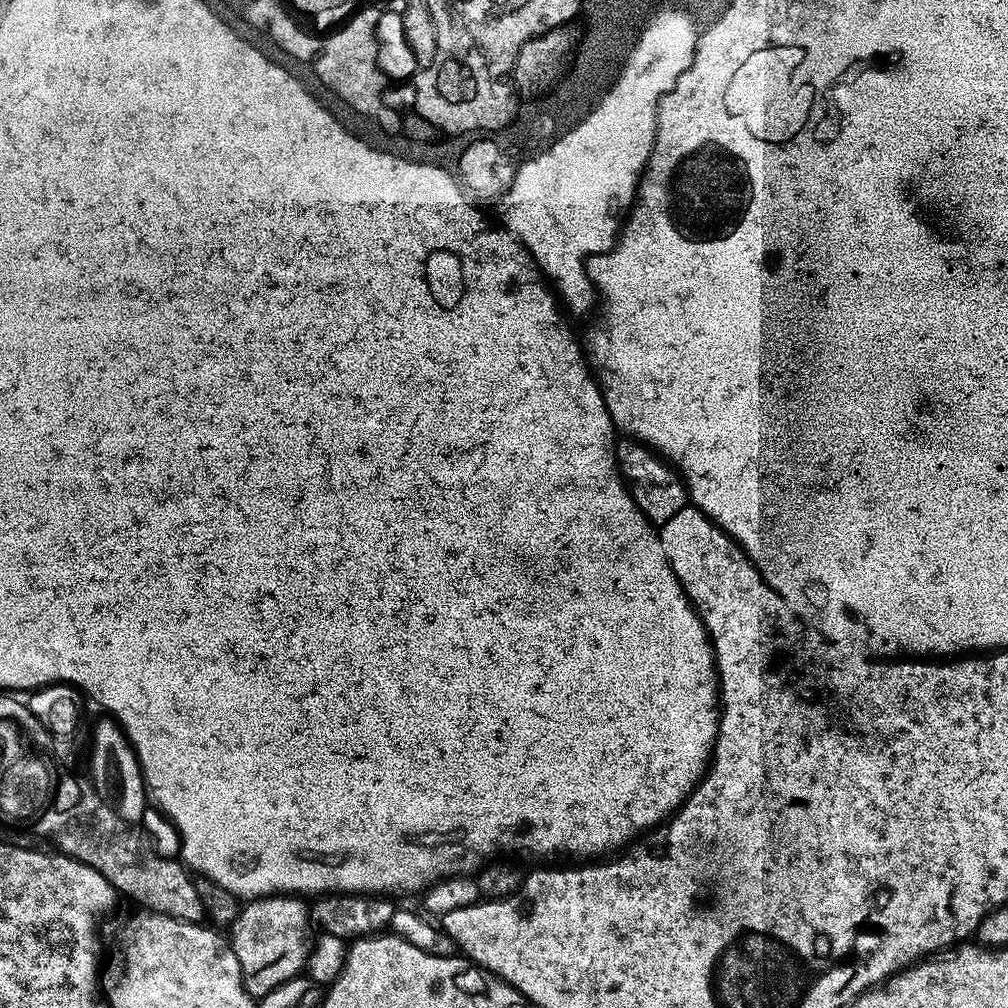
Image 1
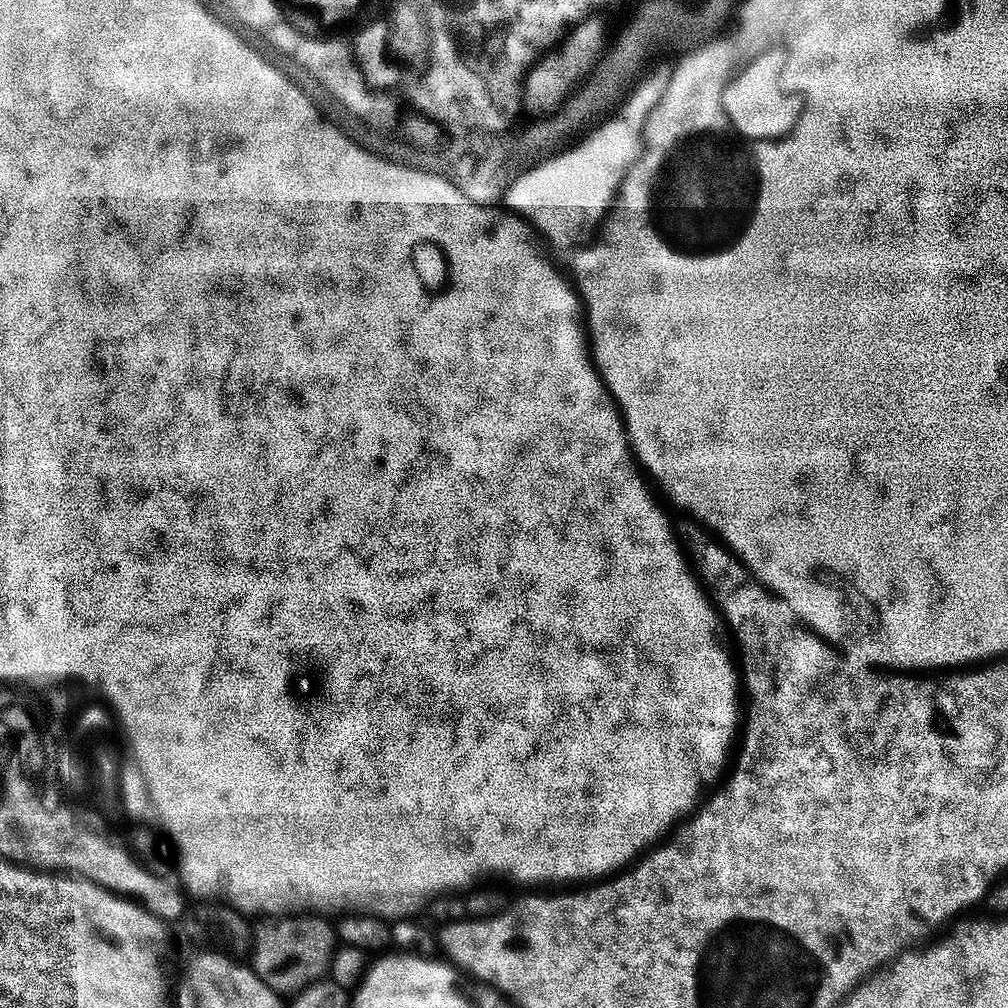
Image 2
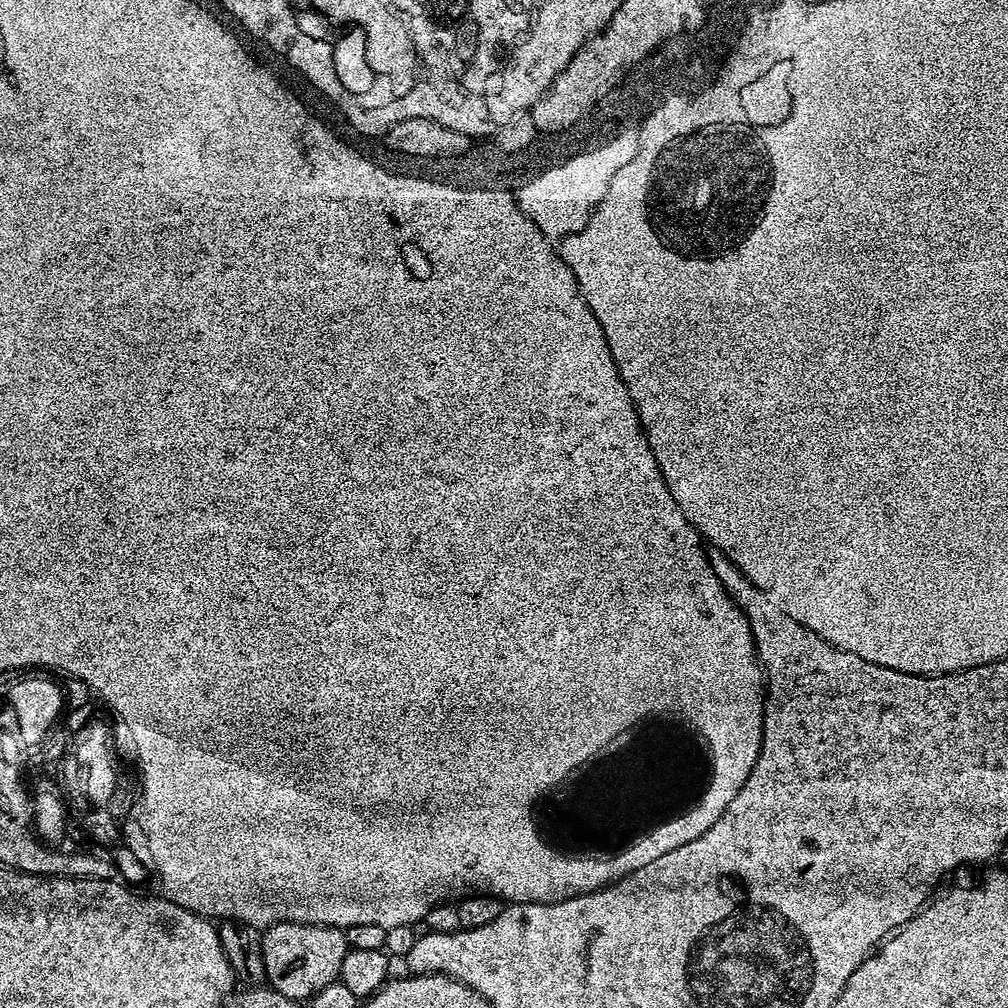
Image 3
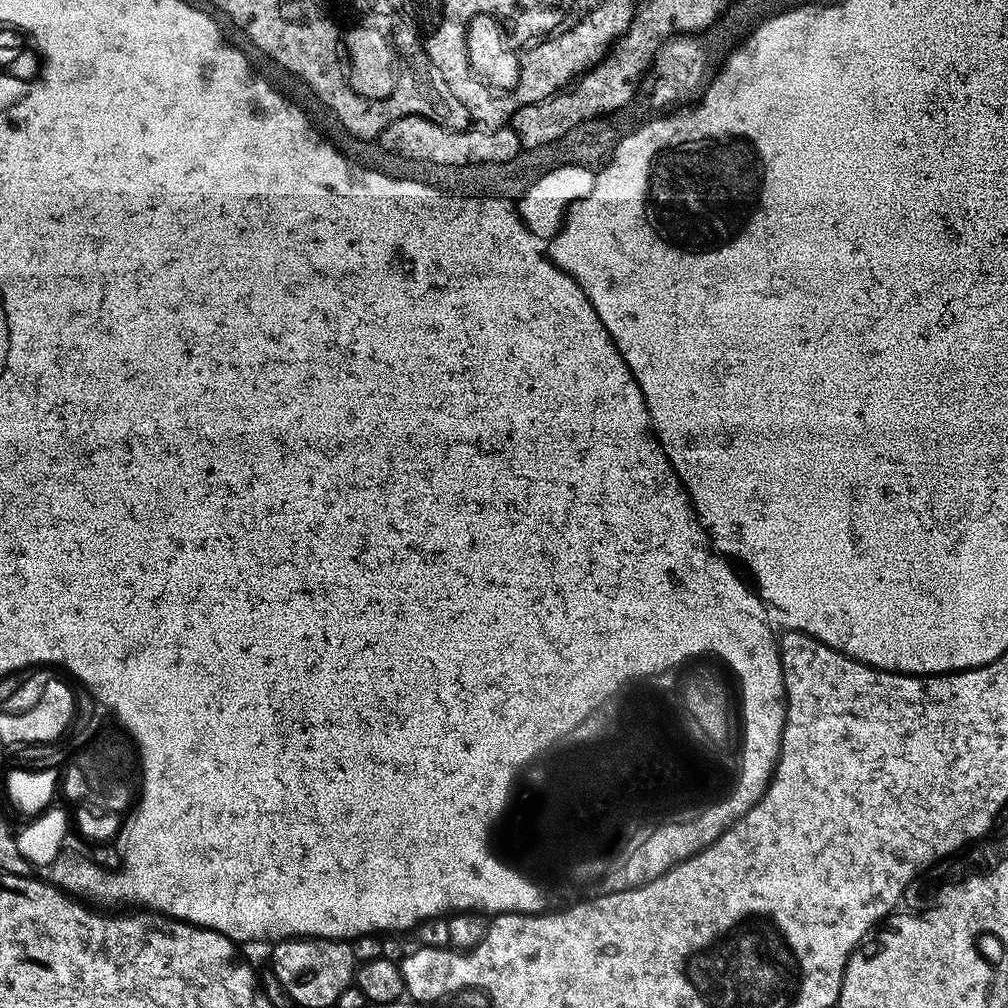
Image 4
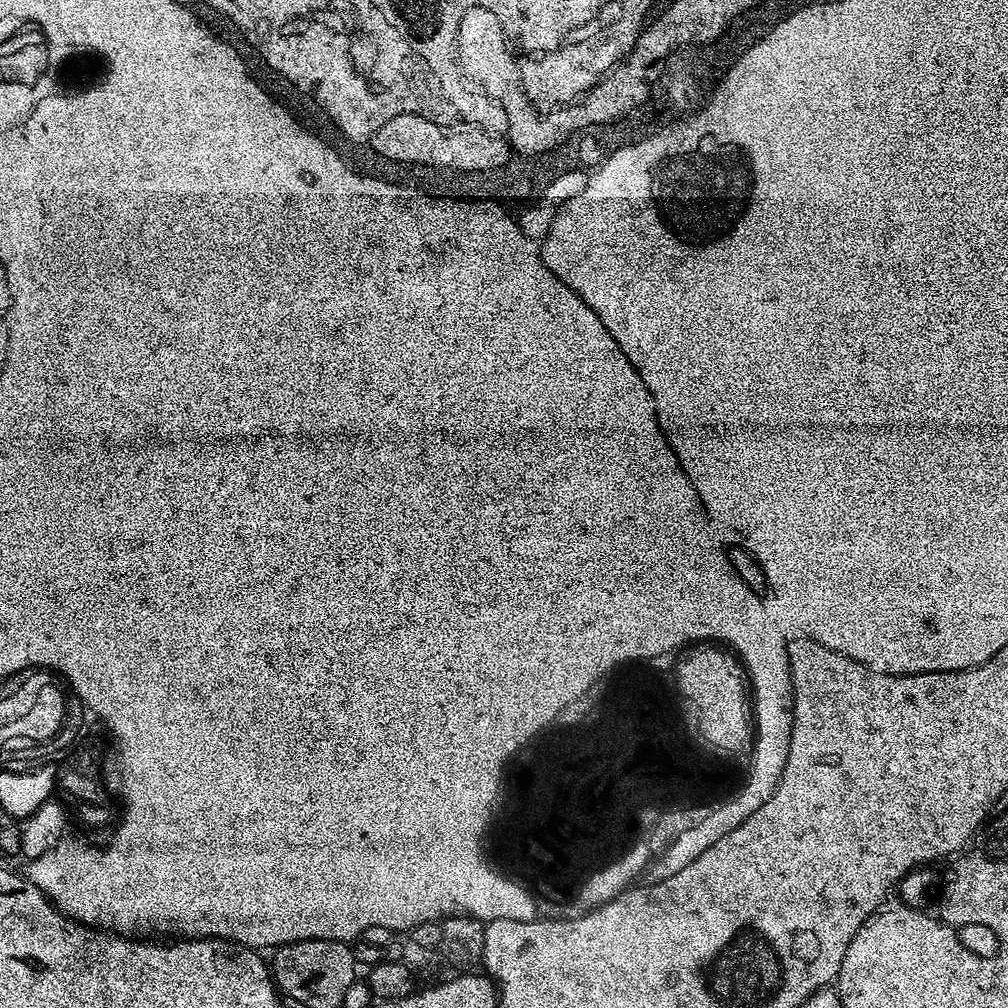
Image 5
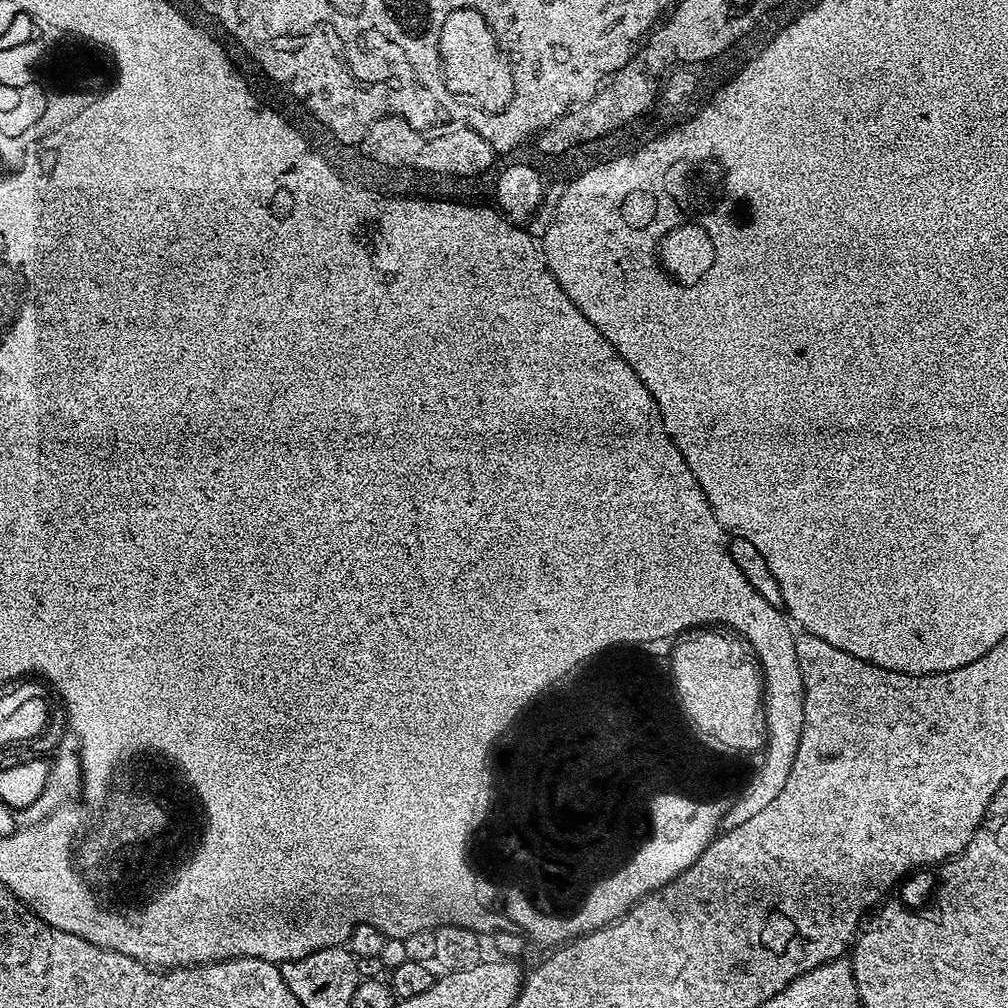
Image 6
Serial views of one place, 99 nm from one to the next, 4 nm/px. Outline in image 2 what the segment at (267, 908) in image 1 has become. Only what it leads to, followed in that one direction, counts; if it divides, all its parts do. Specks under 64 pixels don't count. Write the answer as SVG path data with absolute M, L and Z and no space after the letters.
M280 914L275 918L268 918L265 924L255 925L254 939L250 945L250 967L262 978L262 982L269 984L278 994L296 994L307 987L312 981L321 979L329 971L338 941L334 935L331 923L327 924L325 917L320 914Z

